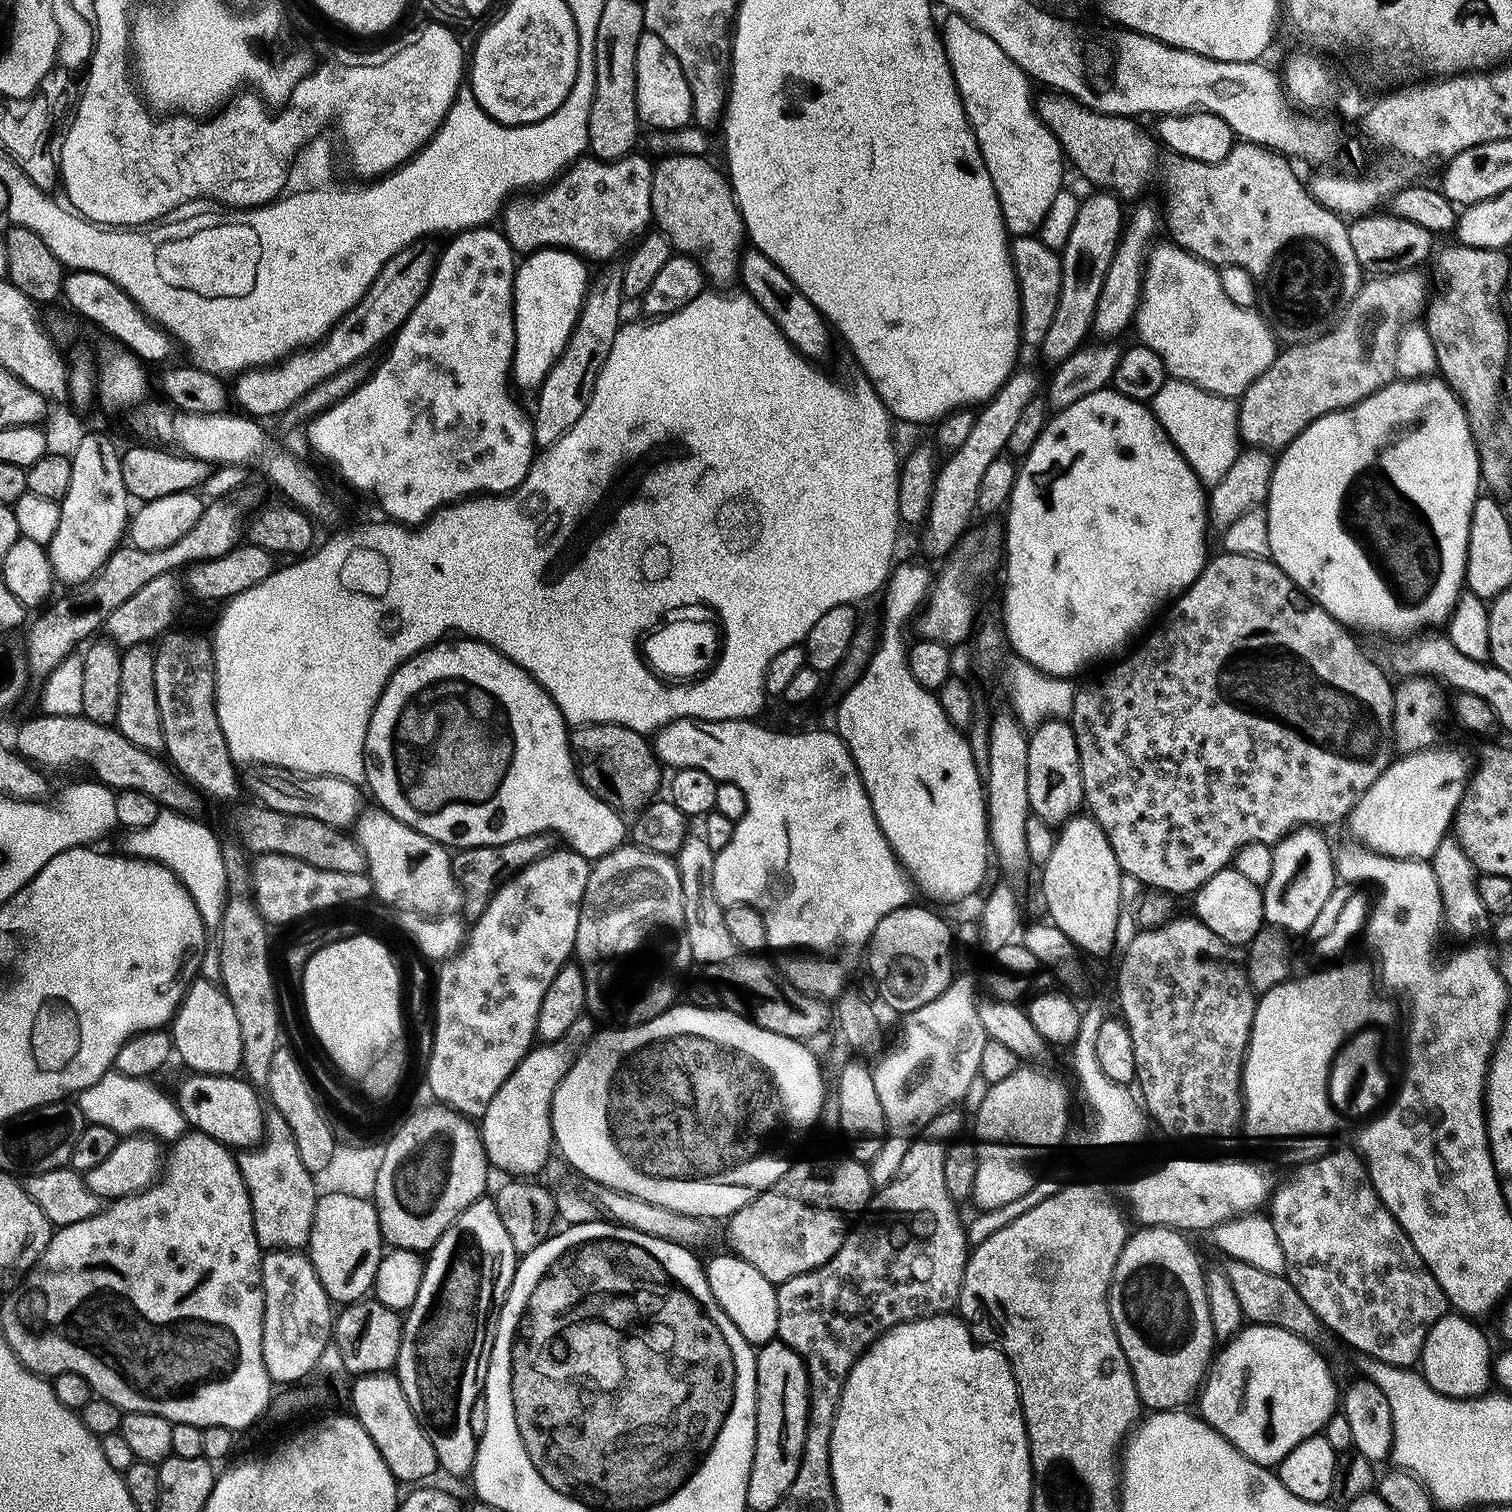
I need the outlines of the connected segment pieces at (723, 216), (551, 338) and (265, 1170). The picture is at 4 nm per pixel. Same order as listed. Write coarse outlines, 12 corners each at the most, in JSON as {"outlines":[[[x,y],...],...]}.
{"outlines":[[[703,155],[655,161],[655,227],[713,285],[746,240],[727,175]],[[541,248],[516,269],[511,379],[539,389],[580,317],[585,257]],[[290,1126],[236,1156],[261,1249],[303,1249],[318,1191]]]}

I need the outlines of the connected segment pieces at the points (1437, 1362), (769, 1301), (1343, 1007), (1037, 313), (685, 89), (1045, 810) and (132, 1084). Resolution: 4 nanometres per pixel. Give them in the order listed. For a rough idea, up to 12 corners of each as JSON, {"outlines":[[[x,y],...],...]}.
{"outlines":[[[1445,1314],[1418,1364],[1435,1392],[1489,1391],[1494,1351],[1475,1319]],[[735,1254],[707,1261],[710,1290],[753,1346],[777,1339],[777,1285]],[[1336,962],[1257,999],[1243,1135],[1329,1147],[1333,1049],[1372,1009],[1373,969]],[[1031,236],[1010,244],[1020,337],[1045,340],[1061,292],[1059,253]],[[645,30],[638,42],[636,101],[645,125],[693,123],[678,58]],[[1067,719],[1028,738],[1031,815],[1061,826],[1085,807]],[[115,1070],[78,1093],[85,1121],[121,1138],[181,1140],[180,1105]]]}

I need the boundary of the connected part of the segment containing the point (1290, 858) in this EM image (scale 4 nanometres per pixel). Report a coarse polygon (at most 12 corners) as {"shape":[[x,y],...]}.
{"shape":[[1316,826],[1271,845],[1264,924],[1310,931],[1338,885]]}

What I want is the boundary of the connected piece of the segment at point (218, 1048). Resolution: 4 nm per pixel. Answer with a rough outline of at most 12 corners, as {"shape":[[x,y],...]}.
{"shape":[[197,977],[170,1022],[193,1073],[243,1065],[238,1016],[223,989]]}

